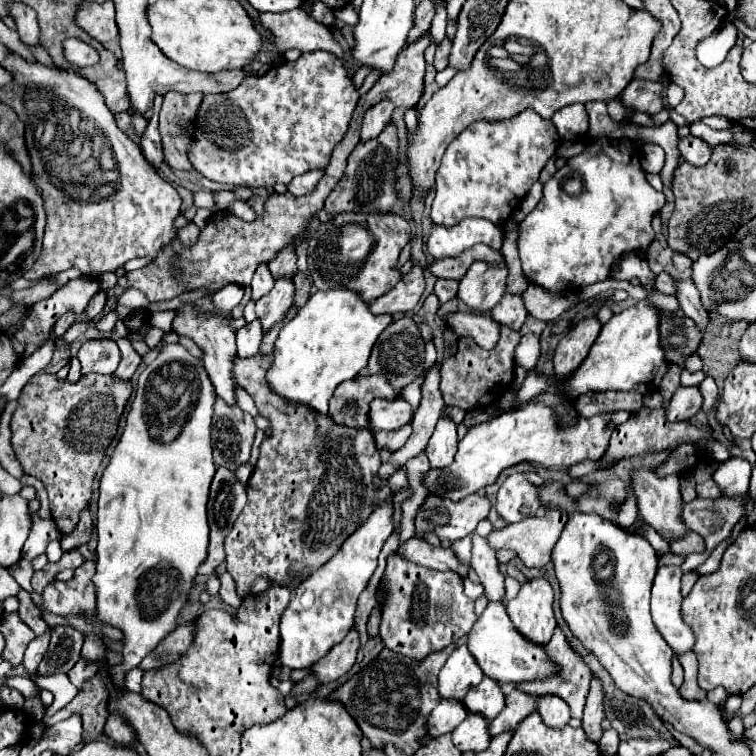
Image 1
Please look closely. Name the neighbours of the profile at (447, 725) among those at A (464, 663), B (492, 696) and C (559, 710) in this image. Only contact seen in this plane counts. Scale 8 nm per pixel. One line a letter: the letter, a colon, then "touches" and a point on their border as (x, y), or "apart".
A: touches (451, 699)
B: touches (464, 707)
C: apart

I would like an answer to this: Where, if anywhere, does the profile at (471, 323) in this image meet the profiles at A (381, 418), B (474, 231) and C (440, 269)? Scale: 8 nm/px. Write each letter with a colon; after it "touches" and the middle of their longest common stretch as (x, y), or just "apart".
A: apart
B: apart
C: apart

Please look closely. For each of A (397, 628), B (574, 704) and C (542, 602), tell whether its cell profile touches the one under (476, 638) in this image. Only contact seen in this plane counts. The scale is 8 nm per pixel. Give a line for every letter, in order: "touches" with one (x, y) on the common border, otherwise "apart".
A: touches (472, 625)
B: touches (547, 674)
C: touches (519, 632)

